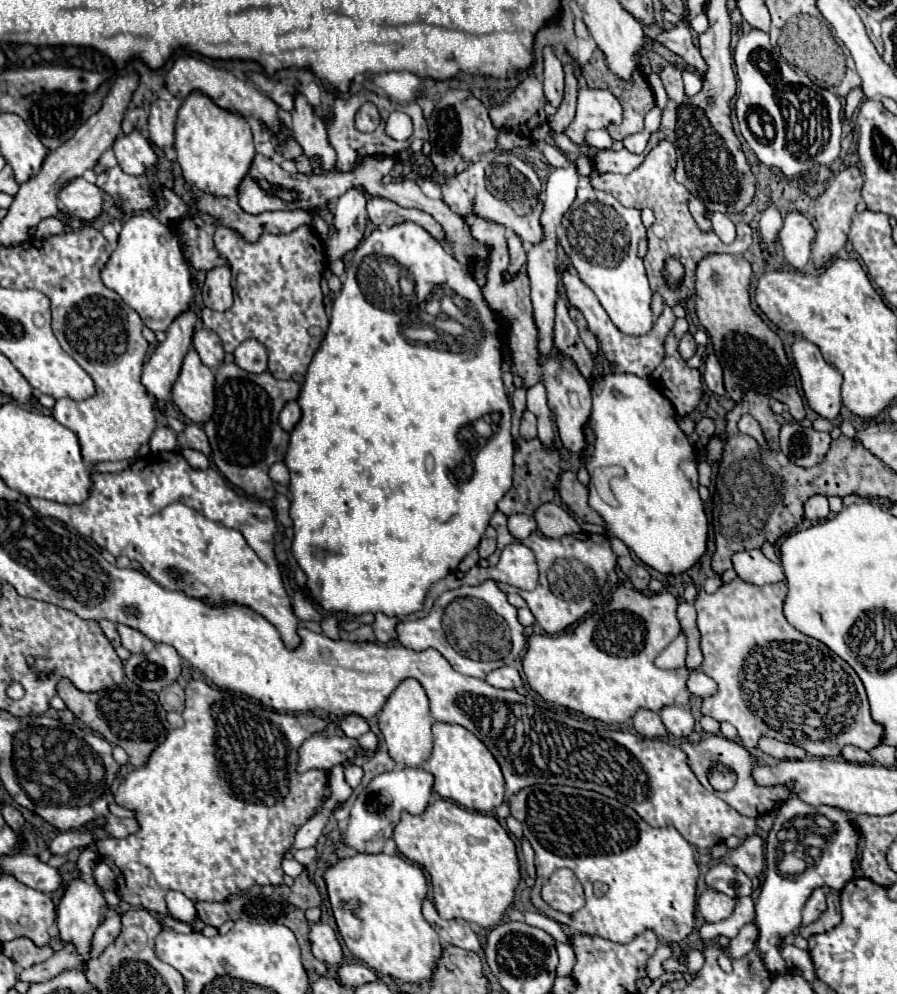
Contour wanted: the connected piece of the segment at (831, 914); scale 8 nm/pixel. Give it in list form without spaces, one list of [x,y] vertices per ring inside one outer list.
[[[827,890],[827,910],[819,916],[819,920],[815,920],[813,924],[809,926],[801,926],[799,932],[803,938],[809,938],[817,932],[825,932],[825,930],[831,930],[833,926],[837,926],[841,922],[841,912],[839,912],[839,892],[835,890]]]

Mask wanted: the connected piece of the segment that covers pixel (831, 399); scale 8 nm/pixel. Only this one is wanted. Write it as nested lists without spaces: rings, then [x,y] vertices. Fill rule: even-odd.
[[[803,338],[793,342],[793,360],[801,376],[805,398],[819,416],[833,420],[841,410],[841,374],[837,368],[823,360],[819,348]]]

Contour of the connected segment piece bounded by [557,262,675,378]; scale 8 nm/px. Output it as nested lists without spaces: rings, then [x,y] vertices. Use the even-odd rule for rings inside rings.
[[[561,262],[561,264],[557,266],[557,270],[559,270],[559,276],[561,276],[561,284],[565,286],[565,296],[567,296],[569,304],[575,306],[575,308],[579,308],[579,310],[585,314],[585,318],[587,318],[587,322],[589,322],[589,330],[597,336],[599,346],[601,346],[605,358],[607,358],[609,364],[611,364],[611,370],[613,370],[613,372],[631,372],[631,374],[637,374],[637,376],[641,376],[641,378],[649,378],[651,372],[655,370],[655,366],[663,360],[663,340],[665,340],[665,336],[669,334],[669,330],[671,330],[671,326],[673,326],[673,322],[675,322],[675,314],[671,312],[671,308],[669,308],[669,306],[663,308],[661,316],[655,320],[655,324],[653,324],[653,328],[651,328],[649,334],[643,334],[643,336],[627,336],[627,334],[619,332],[619,328],[609,320],[609,316],[607,316],[607,312],[603,310],[603,306],[599,304],[597,296],[591,292],[589,286],[585,286],[585,284],[569,270],[567,264]]]

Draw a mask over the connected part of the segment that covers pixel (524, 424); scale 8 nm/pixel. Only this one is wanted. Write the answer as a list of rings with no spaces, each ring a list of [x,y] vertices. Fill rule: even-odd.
[[[525,410],[521,416],[521,436],[523,438],[535,438],[537,436],[537,418]]]

